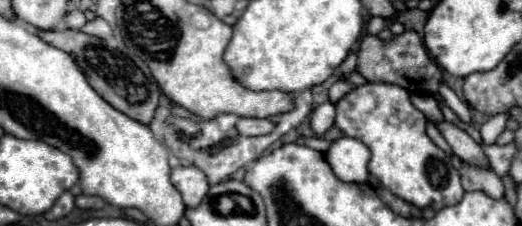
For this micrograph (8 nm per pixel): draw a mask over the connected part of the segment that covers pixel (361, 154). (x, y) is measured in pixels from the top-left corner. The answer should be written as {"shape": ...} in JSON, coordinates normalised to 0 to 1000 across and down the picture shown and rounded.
{"shape":[[[653,606],[623,677],[626,721],[634,730],[642,783],[653,801],[676,801],[676,810],[699,810],[707,783],[703,721],[707,721],[707,659],[676,606]]]}

